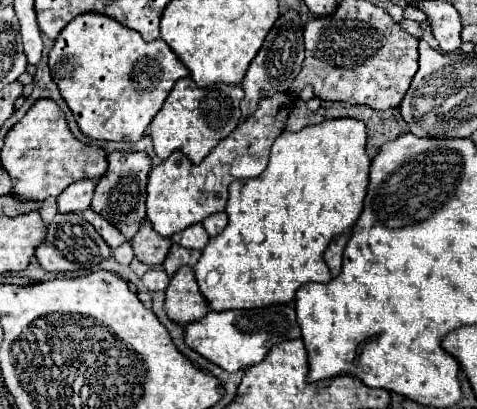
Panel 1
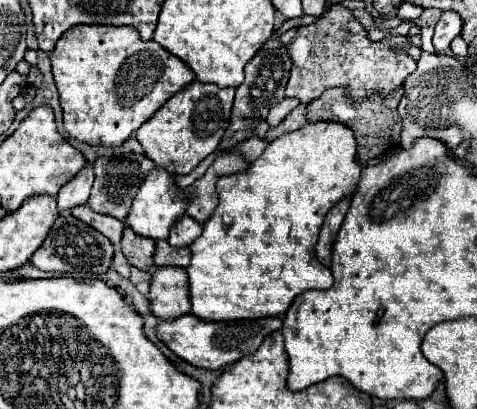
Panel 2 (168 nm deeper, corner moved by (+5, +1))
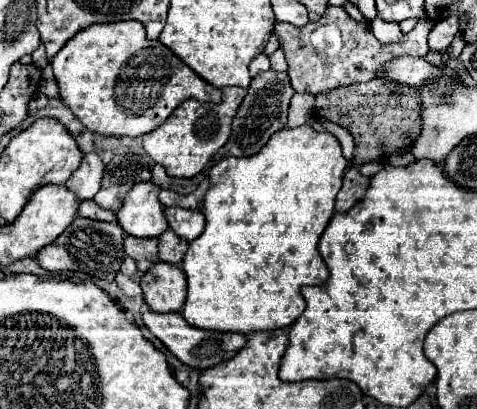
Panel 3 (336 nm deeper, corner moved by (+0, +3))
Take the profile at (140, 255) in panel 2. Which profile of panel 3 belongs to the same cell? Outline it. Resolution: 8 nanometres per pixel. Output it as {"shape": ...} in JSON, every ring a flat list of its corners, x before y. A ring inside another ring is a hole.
{"shape":[[126,235,124,251,136,261,142,273,158,263,158,241,156,239,138,239,138,237]]}

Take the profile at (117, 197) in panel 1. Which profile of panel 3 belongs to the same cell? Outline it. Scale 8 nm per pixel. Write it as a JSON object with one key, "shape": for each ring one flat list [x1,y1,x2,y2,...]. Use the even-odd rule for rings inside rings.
{"shape":[[114,155,112,161,106,165,106,173,102,175,100,191,96,193,94,201,110,211,122,207,126,193,142,181,152,179,152,163,146,155]]}

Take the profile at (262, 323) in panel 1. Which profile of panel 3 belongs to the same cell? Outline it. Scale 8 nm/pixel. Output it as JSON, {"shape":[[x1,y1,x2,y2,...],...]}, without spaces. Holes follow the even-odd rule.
{"shape":[[146,311,142,319,144,319,144,325,154,333,154,337,158,337,184,365,194,369,210,369,220,361,226,361,232,355,236,355,238,349,242,349,242,345,246,343,246,335,242,333,220,333,220,331,192,327,180,313]]}

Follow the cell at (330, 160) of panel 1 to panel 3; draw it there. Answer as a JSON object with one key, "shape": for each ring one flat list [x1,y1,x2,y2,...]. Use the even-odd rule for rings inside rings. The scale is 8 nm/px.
{"shape":[[308,125,274,133,254,157,220,159,208,173,212,187,202,207,206,229,190,243,182,263,188,277,188,297,182,307,184,319,200,329,238,333,272,331,292,325,306,307,300,287,324,285,330,277,318,253,318,239,334,213,334,199,340,191,346,165,340,141,330,133,316,133]]}

